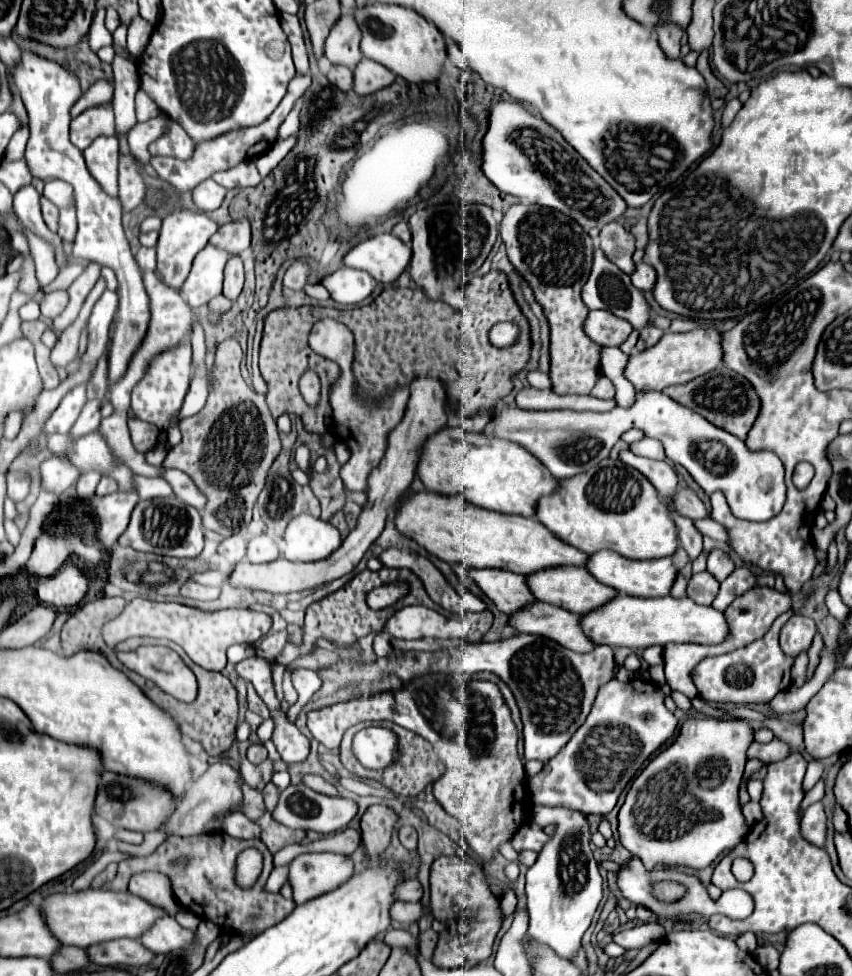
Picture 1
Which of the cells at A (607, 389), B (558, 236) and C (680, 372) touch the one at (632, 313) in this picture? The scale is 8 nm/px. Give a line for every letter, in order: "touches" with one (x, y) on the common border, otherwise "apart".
A: apart
B: touches (586, 279)
C: touches (651, 345)

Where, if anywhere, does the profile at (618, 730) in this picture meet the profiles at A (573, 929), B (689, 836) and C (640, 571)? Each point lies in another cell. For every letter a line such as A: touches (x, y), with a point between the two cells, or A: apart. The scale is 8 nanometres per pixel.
A: touches (562, 804)
B: touches (641, 769)
C: apart

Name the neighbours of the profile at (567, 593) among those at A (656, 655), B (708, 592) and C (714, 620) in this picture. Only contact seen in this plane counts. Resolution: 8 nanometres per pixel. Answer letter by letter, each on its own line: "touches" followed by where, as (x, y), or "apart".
A: apart
B: apart
C: touches (598, 606)

